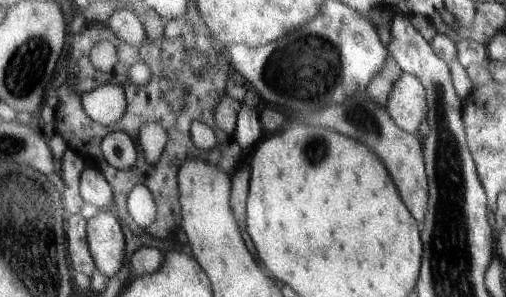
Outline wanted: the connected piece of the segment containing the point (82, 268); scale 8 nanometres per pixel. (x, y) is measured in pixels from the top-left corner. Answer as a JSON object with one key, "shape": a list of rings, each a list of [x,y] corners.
{"shape":[[[82,214],[70,215],[68,238],[73,268],[93,279],[95,274],[100,272],[100,268],[92,252],[89,220],[86,220]]]}

